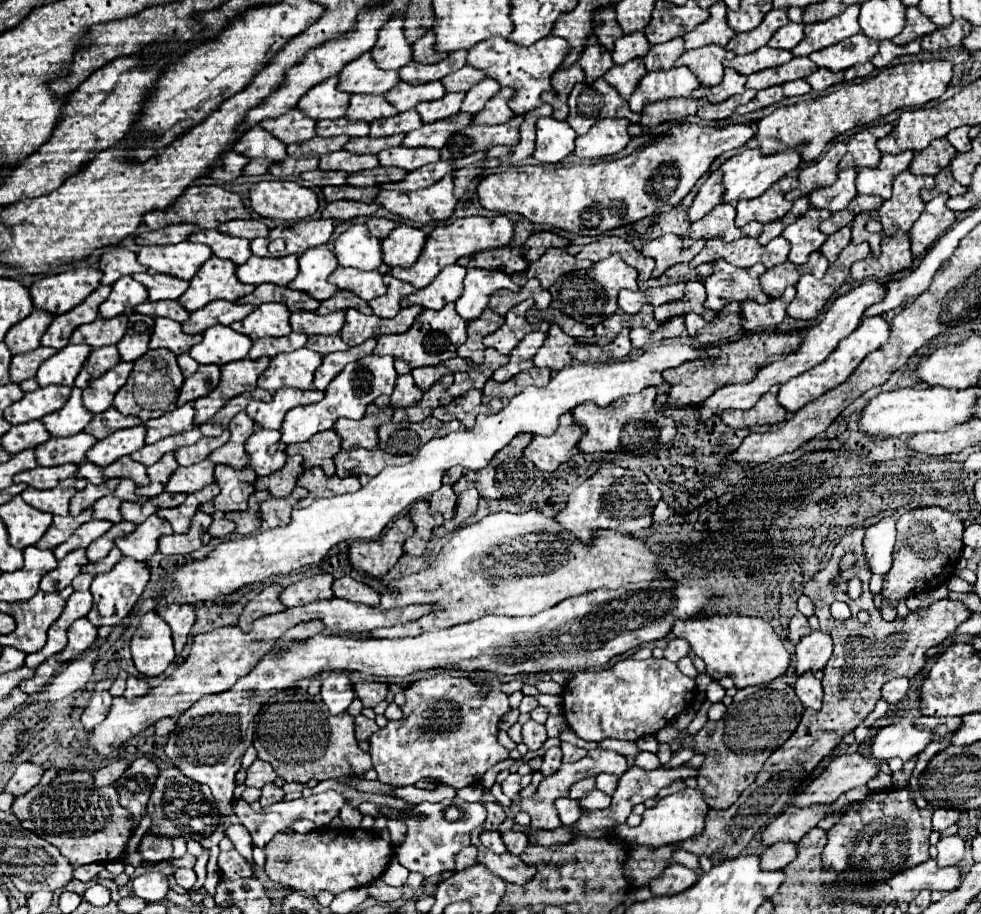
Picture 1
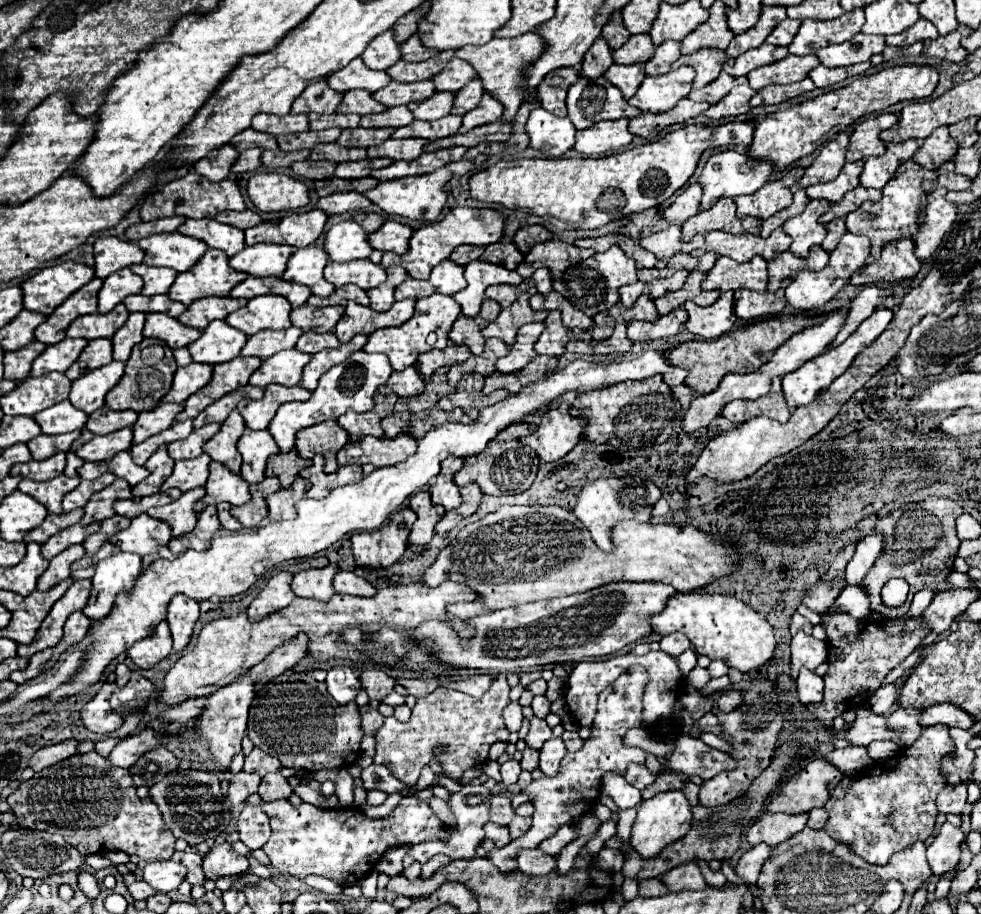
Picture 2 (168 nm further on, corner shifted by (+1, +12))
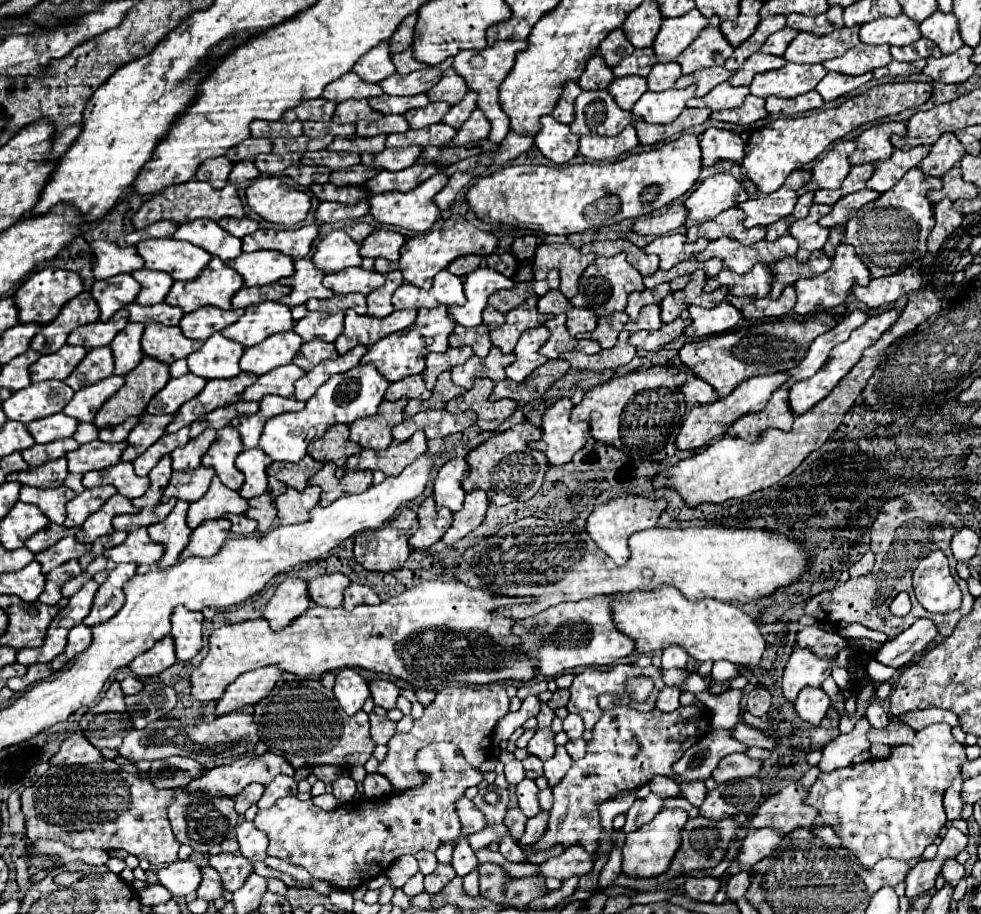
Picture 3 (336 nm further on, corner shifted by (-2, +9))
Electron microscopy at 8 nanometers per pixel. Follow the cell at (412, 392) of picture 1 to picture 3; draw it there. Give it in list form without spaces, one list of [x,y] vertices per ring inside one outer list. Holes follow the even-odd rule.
[[[411,375],[411,377],[405,377],[401,381],[395,381],[389,385],[387,393],[385,393],[385,399],[387,401],[397,401],[401,397],[409,397],[409,399],[429,399],[431,397],[431,391],[427,391],[425,387],[425,381],[421,375]]]

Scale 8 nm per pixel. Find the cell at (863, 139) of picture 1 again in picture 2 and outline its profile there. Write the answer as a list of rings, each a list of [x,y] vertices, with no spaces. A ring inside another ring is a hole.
[[[882,112],[878,116],[866,118],[864,122],[856,124],[852,136],[850,136],[850,144],[846,150],[846,160],[854,162],[854,160],[862,160],[868,156],[882,156],[886,146],[880,140],[880,132],[886,128],[892,128],[896,124],[896,116]]]

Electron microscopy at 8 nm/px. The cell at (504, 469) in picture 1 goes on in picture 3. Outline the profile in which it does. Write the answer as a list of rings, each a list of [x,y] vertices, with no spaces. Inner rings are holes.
[[[531,423],[513,425],[509,431],[495,433],[485,443],[471,449],[467,455],[469,475],[463,479],[463,489],[481,489],[495,505],[507,505],[511,501],[529,501],[541,489],[545,471],[549,469],[547,457],[541,451],[529,447],[531,441],[537,441],[539,431],[541,429],[533,427]]]

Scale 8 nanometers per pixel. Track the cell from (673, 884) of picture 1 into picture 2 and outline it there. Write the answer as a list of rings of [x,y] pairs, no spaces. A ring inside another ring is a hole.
[[[696,862],[680,864],[672,868],[670,872],[662,876],[662,882],[668,888],[668,892],[680,892],[680,888],[682,890],[702,890],[706,886]]]

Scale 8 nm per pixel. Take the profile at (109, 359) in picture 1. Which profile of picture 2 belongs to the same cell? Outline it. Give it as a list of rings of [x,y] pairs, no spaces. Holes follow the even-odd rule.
[[[96,338],[88,342],[80,358],[66,370],[66,376],[70,380],[76,380],[84,370],[96,370],[108,362],[112,362],[112,342],[108,338]]]

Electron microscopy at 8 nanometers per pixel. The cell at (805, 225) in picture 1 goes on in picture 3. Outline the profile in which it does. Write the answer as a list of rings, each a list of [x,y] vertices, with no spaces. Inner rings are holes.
[[[813,205],[809,215],[795,221],[789,229],[789,233],[799,241],[799,251],[795,257],[799,263],[807,263],[809,255],[817,249],[823,249],[829,237],[829,229],[823,229],[819,225],[819,219],[821,219],[821,205]]]

